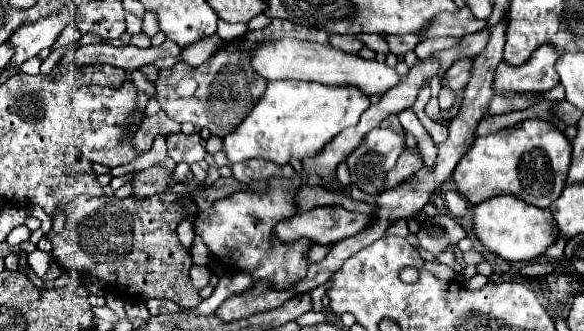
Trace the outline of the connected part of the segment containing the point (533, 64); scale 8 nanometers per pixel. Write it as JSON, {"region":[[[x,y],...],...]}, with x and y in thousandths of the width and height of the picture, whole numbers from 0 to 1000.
{"region":[[[930,133],[923,139],[902,193],[875,199],[868,187],[858,187],[848,211],[848,248],[844,266],[851,278],[865,272],[913,272],[913,278],[937,278],[950,254],[957,254],[957,230],[950,224],[950,187],[961,169],[954,139]]]}

